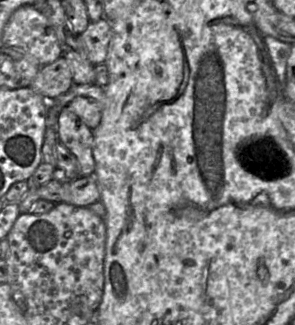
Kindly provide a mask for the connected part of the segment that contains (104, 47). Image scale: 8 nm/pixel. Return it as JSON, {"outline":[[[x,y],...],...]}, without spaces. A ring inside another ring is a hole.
{"outline":[[[102,17],[97,22],[90,22],[80,36],[86,49],[88,60],[93,65],[104,63],[112,36],[111,23],[105,17]]]}

